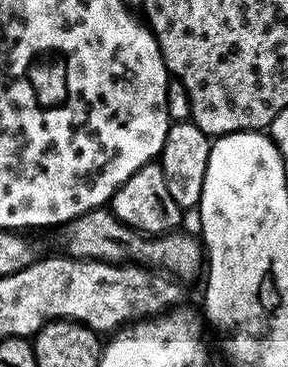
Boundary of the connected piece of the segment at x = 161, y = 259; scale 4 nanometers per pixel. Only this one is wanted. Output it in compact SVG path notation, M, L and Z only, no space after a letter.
M109 208L93 209L69 221L61 230L65 256L80 257L87 261L112 261L133 263L155 271L165 271L183 282L189 283L204 269L204 249L197 236L189 237L183 231L150 236L129 229L114 218Z

